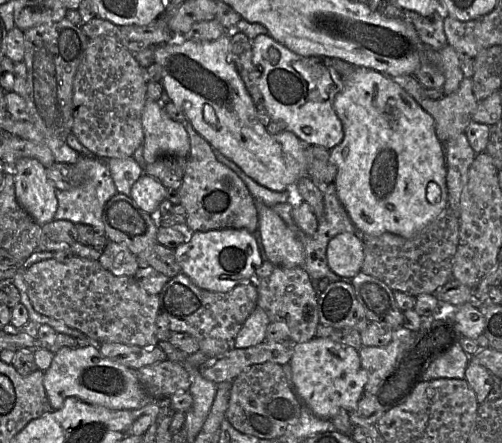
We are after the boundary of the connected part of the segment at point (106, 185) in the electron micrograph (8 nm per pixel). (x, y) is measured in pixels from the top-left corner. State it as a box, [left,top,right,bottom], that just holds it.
[54,156,118,235]

